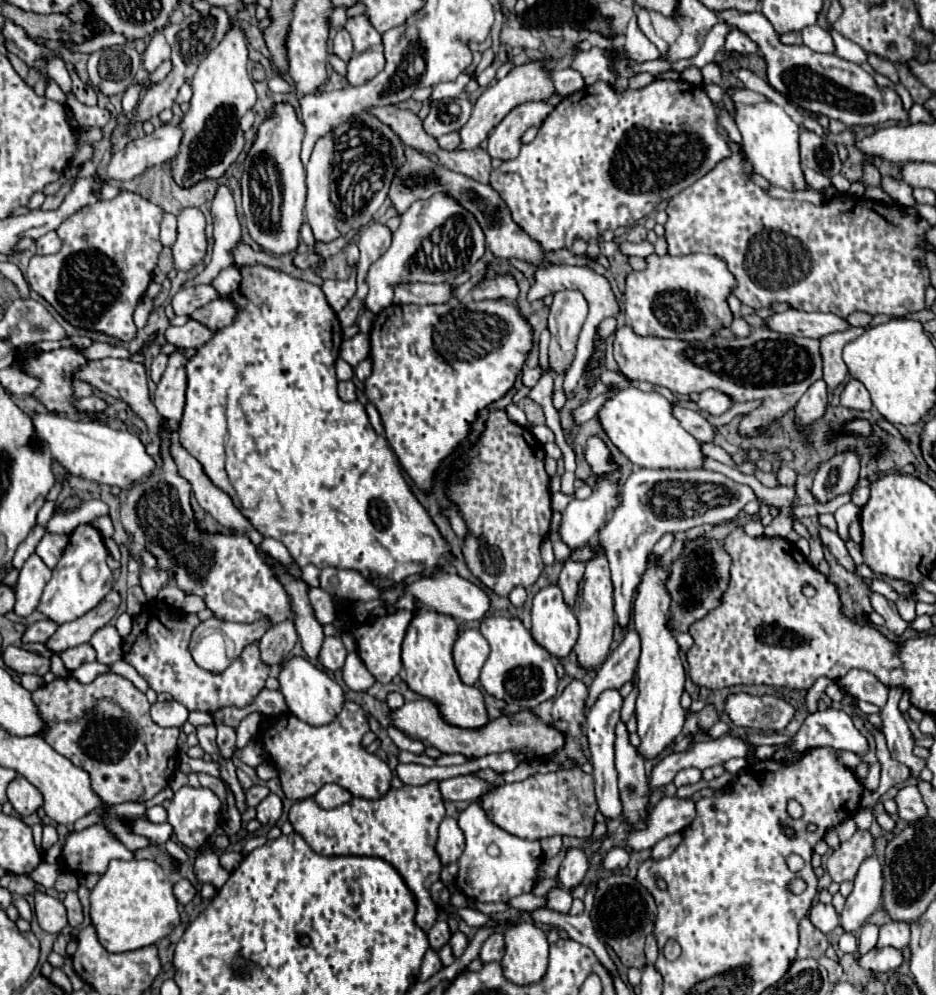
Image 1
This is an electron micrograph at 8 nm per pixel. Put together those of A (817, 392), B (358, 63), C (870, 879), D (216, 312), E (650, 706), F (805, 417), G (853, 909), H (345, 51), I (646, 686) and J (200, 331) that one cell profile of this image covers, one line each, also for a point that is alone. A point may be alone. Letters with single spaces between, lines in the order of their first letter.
A F
B
C G
D
E I
H
J

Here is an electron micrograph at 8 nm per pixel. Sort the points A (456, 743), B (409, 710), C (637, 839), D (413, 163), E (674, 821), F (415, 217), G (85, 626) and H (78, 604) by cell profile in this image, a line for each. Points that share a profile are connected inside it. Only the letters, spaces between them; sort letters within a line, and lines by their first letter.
A B
C E
D
F
G
H

